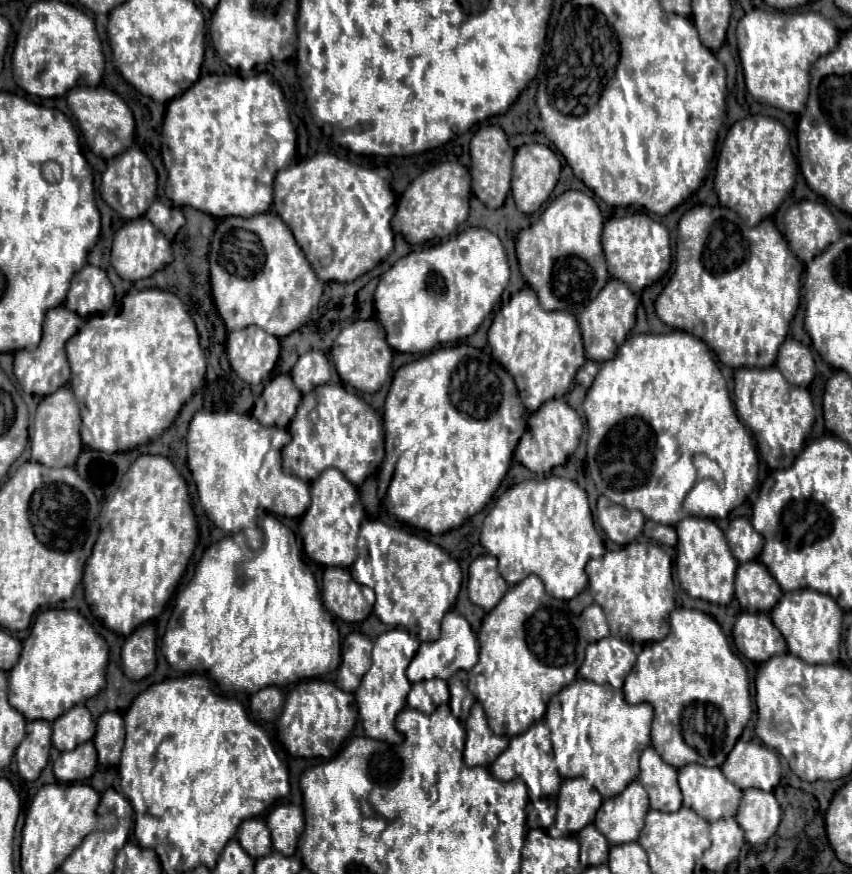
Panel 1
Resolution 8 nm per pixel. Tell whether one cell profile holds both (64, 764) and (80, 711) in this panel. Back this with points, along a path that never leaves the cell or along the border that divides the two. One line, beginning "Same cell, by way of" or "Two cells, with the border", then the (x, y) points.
Two cells, with the border (70, 751), (74, 750), (76, 746), (79, 746), (84, 742), (93, 741)

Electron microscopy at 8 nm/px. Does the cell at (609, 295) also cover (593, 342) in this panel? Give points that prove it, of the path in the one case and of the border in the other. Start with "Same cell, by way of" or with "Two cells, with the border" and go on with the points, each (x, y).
Same cell, by way of (593, 316), (595, 335)

